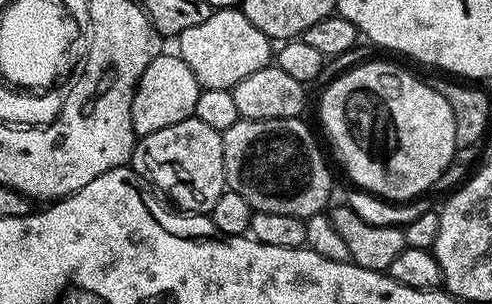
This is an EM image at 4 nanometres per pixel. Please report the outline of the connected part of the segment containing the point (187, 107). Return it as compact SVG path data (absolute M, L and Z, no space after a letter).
M179 54L157 55L146 65L132 98L132 128L137 136L158 133L158 129L166 129L166 125L178 125L178 121L193 118L201 90L194 73L190 73L190 65L186 65Z

